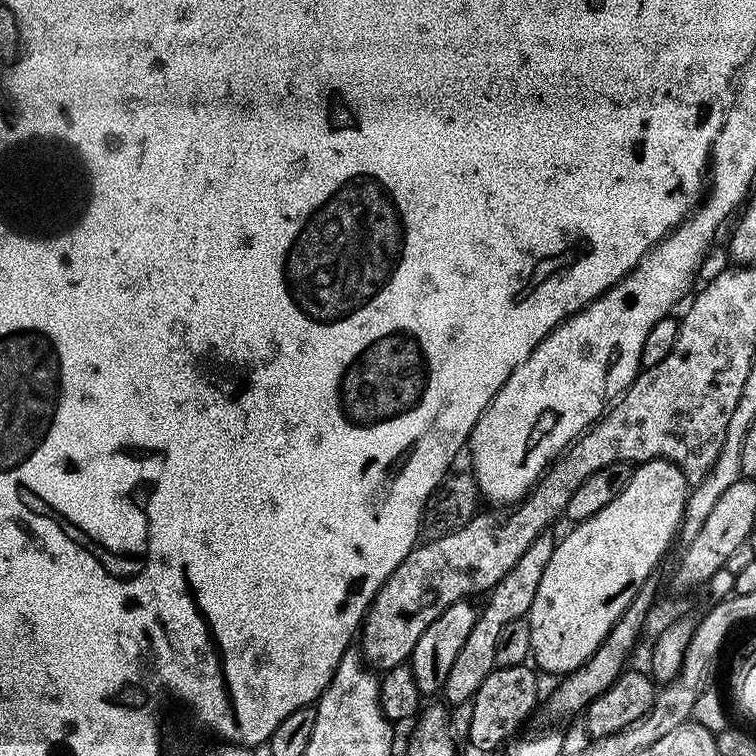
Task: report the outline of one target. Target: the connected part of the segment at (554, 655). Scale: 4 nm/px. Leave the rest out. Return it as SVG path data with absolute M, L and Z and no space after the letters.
M645 460L633 471L630 482L622 494L610 502L610 506L598 510L594 518L579 521L573 527L576 529L557 543L550 566L546 566L542 582L538 582L538 594L534 594L532 608L526 617L530 626L531 659L536 660L535 667L541 673L570 673L584 665L594 650L598 650L626 606L630 606L634 594L638 594L647 580L653 579L652 571L659 566L664 551L677 539L689 491L690 485L678 465L668 460Z

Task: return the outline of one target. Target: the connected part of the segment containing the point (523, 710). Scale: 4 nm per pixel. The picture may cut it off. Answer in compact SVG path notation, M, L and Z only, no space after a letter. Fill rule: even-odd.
M523 663L509 668L493 668L486 682L482 682L476 695L472 697L474 714L471 715L466 740L478 751L492 752L495 748L502 747L523 726L524 719L535 710L536 695L539 694L540 688L536 685L537 673L528 667L527 663Z

